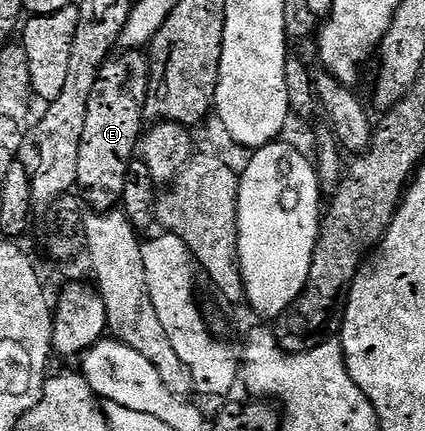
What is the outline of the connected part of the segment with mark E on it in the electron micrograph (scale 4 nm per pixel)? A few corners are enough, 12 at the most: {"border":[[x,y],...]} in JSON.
{"border":[[111,55],[80,137],[76,188],[117,209],[144,131],[150,61]]}

